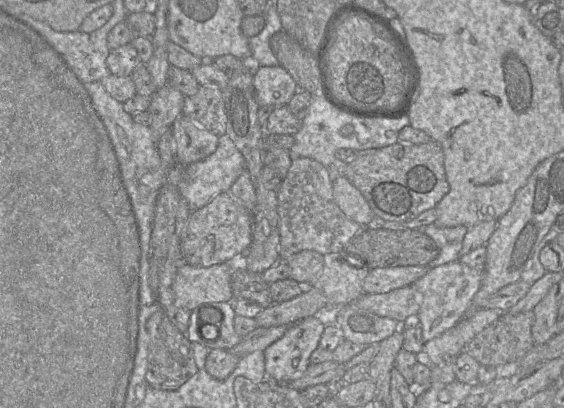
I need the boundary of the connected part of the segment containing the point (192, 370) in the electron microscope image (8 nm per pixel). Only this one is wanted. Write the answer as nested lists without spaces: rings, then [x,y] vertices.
[[[162,308],[149,317],[146,329],[150,337],[146,381],[154,389],[175,391],[197,373],[191,342],[173,325]]]

